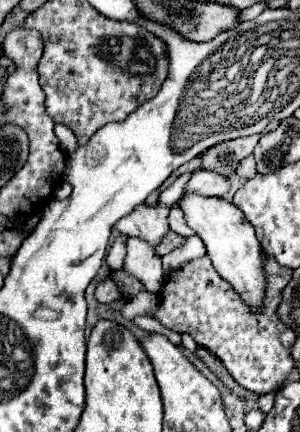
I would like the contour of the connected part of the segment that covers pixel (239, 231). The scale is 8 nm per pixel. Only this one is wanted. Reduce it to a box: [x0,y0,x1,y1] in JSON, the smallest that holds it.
[178,194,266,312]

